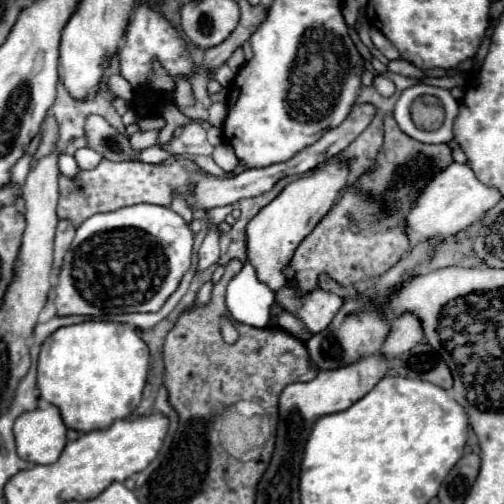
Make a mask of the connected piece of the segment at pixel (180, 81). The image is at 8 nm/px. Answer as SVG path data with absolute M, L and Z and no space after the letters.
M177 78L177 88L175 88L175 102L179 106L191 106L193 104L193 90L185 78Z

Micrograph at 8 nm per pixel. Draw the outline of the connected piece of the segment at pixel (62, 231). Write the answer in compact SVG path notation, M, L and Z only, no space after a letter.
M61 220L57 226L57 234L55 234L55 254L53 254L53 276L59 274L61 264L63 264L63 256L69 250L69 244L73 242L75 236L75 228L67 222Z

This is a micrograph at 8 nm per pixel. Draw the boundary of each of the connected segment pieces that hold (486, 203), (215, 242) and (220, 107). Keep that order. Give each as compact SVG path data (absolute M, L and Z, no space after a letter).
M453 162L443 172L435 174L433 180L419 194L417 202L409 212L407 224L419 236L453 236L479 222L485 216L485 212L489 212L501 198L501 192L497 192L497 188L493 186L481 184L481 180L477 180L469 166Z
M211 228L207 232L207 236L205 236L205 240L197 252L199 254L197 270L205 270L205 268L217 264L217 260L219 260L219 234L221 232L217 228Z
M213 102L209 106L209 122L215 126L215 128L221 128L223 122L225 122L225 116L227 116L227 106L223 102Z

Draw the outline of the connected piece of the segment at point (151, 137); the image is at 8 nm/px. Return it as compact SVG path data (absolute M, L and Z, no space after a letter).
M139 130L131 136L131 146L135 150L143 150L143 148L149 148L149 146L155 146L157 144L157 136L159 136L159 130Z

